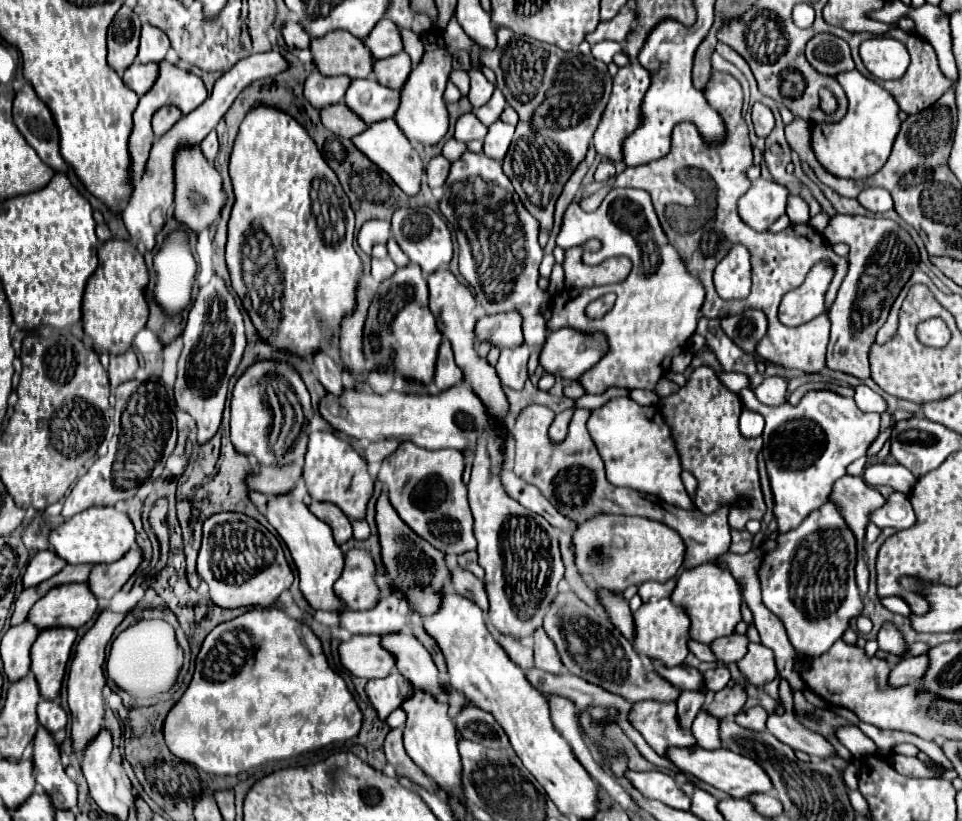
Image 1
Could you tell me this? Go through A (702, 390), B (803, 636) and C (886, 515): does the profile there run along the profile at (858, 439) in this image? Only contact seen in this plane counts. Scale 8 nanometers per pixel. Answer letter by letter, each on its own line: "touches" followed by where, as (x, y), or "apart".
A: touches (762, 443)
B: touches (804, 519)
C: apart

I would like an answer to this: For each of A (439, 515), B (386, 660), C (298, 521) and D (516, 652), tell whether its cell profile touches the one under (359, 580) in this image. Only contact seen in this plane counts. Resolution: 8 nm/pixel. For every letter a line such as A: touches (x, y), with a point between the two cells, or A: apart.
A: apart
B: apart
C: touches (335, 582)
D: apart

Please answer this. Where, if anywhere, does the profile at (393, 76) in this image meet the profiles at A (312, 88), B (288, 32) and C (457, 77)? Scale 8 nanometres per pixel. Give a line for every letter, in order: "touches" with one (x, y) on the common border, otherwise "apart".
A: apart
B: apart
C: apart

